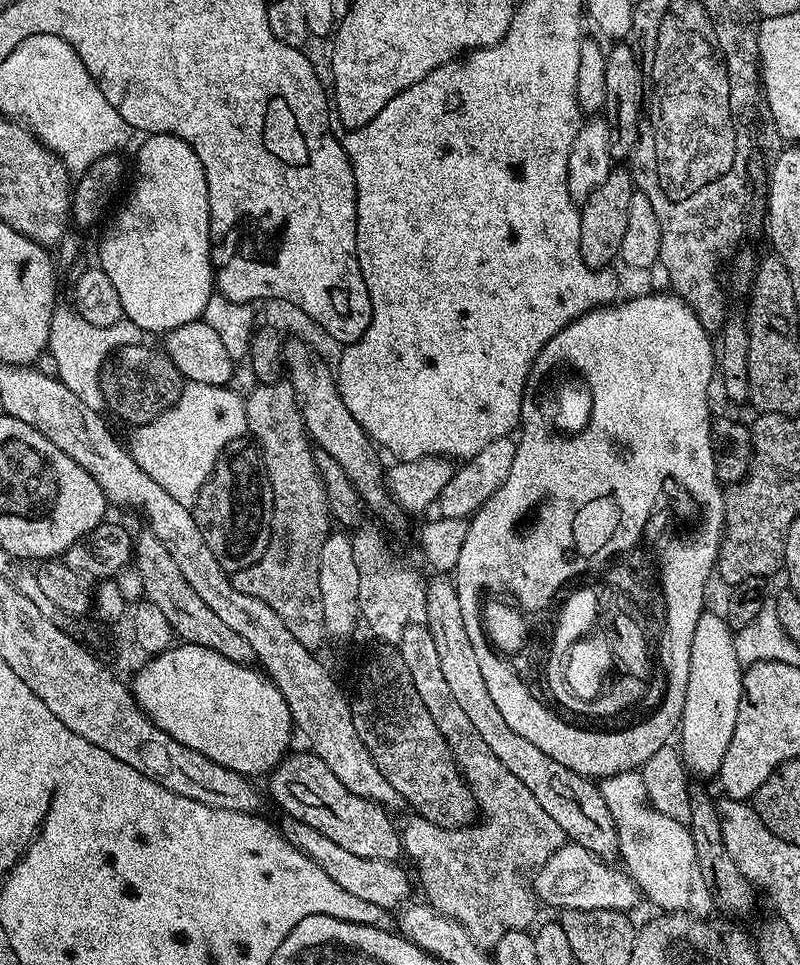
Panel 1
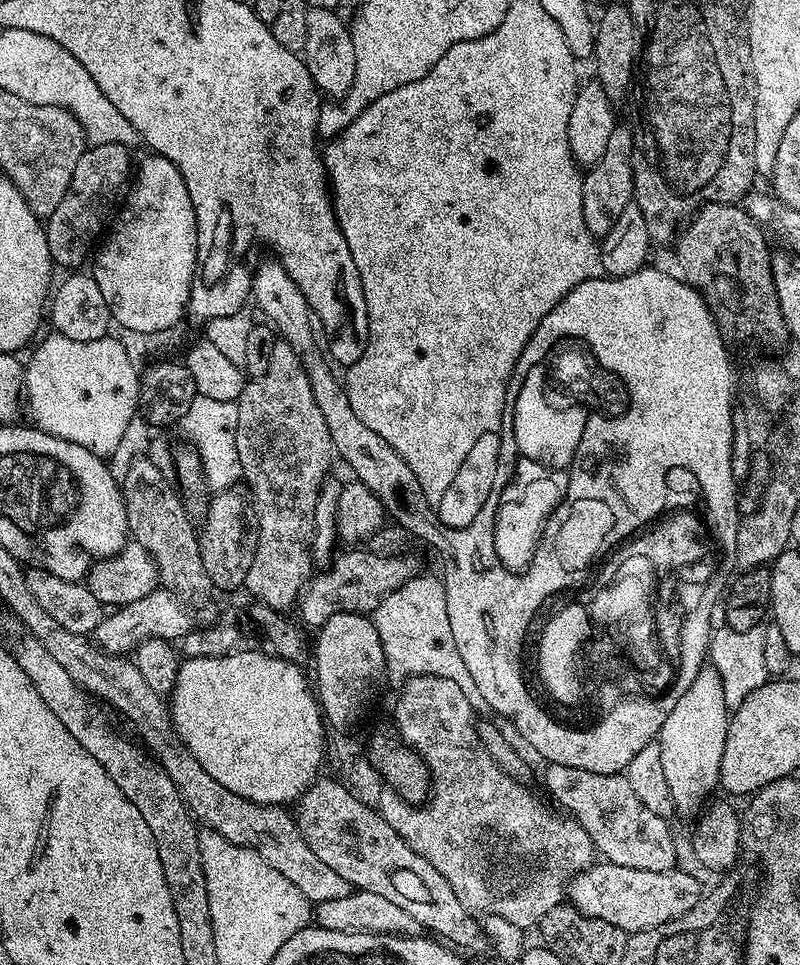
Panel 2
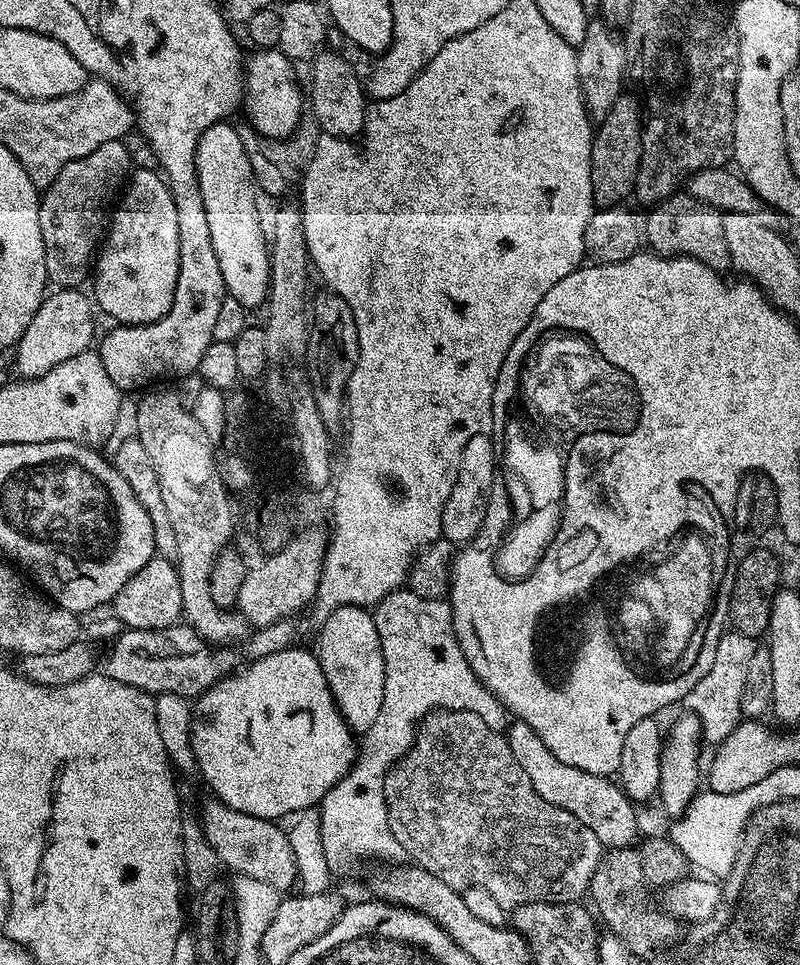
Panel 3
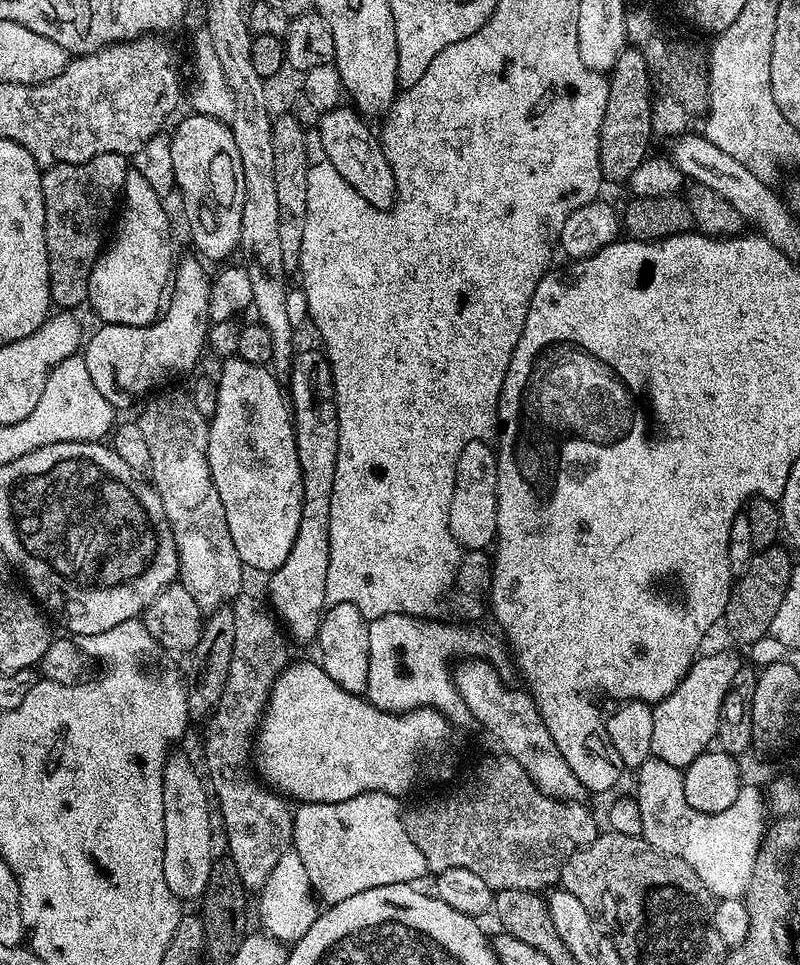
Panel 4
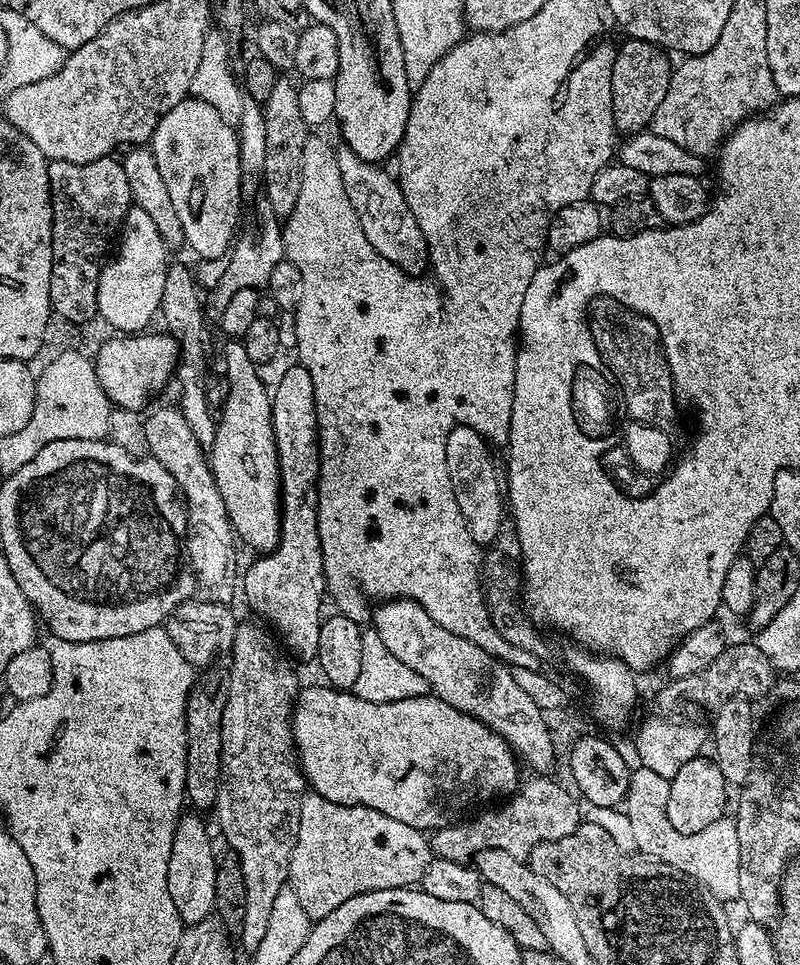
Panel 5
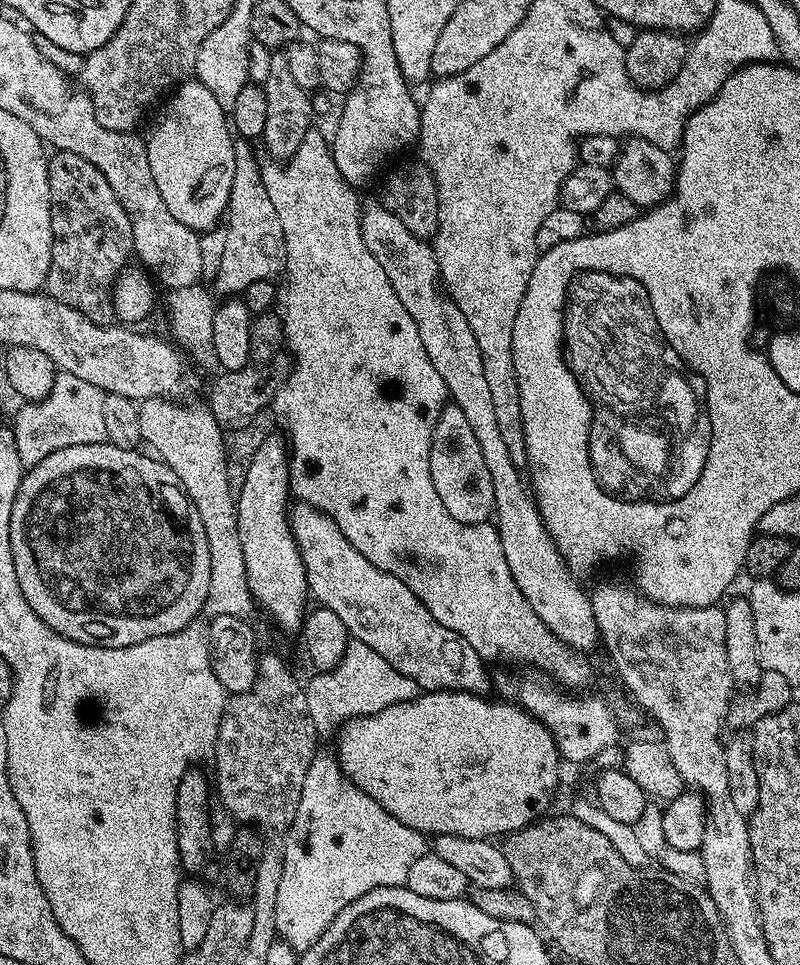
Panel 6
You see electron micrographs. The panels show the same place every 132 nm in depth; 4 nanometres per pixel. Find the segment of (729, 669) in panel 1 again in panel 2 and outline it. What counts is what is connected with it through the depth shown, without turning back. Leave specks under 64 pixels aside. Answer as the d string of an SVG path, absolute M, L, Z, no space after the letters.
M705 666L666 716L658 737L662 750L662 771L670 789L673 809L678 814L695 815L703 807L704 797L717 789L729 719L730 710L725 704L721 676L715 668Z

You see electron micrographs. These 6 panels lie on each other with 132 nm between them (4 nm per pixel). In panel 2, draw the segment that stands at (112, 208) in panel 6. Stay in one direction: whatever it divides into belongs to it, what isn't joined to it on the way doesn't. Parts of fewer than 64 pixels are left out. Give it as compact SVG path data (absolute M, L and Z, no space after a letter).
M97 144L84 151L82 158L78 158L78 166L74 166L74 178L70 178L70 186L62 202L58 202L54 214L46 217L44 233L50 246L53 265L57 269L79 269L79 264L88 255L88 259L93 255L106 228L104 219L108 216L108 204L115 202L116 195L118 200L122 189L129 183L128 156L129 149L117 144Z

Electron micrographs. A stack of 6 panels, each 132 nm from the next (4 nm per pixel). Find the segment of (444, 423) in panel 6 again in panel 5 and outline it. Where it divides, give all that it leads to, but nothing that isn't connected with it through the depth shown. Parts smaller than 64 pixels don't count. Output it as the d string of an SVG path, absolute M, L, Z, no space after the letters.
M457 424L446 438L446 470L450 474L452 498L458 502L466 530L470 530L472 544L476 546L495 545L504 524L506 528L506 496L502 491L502 478L496 474L496 466L488 451L488 442L470 426Z

